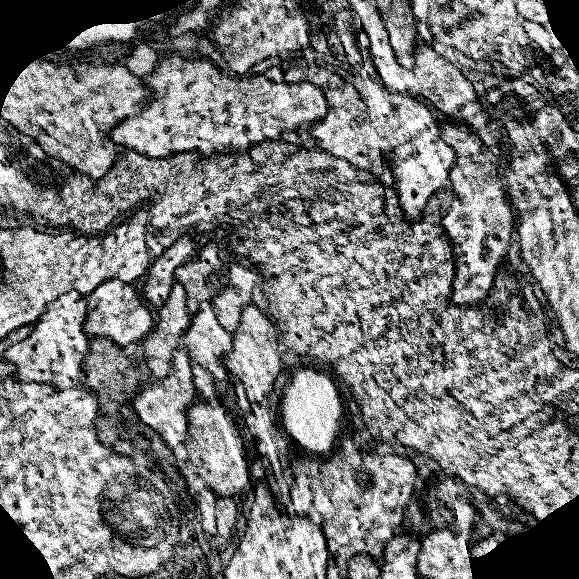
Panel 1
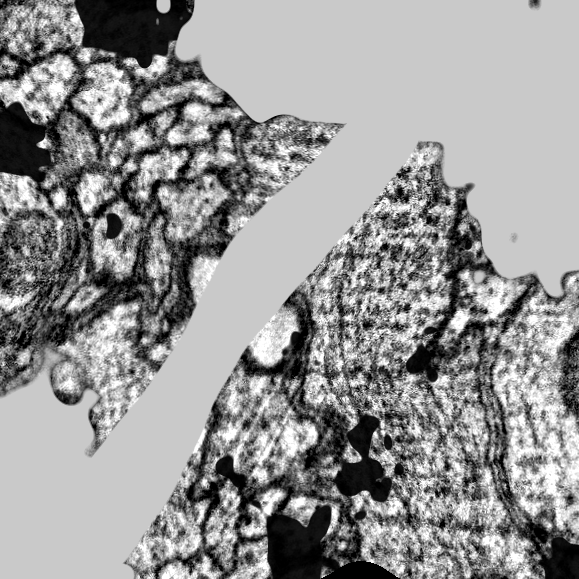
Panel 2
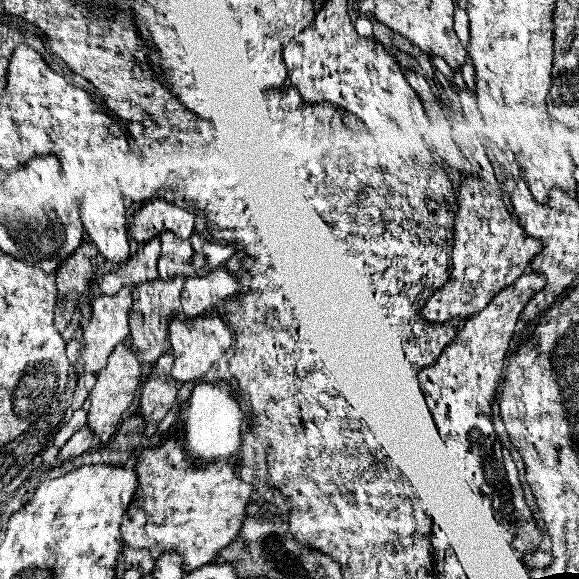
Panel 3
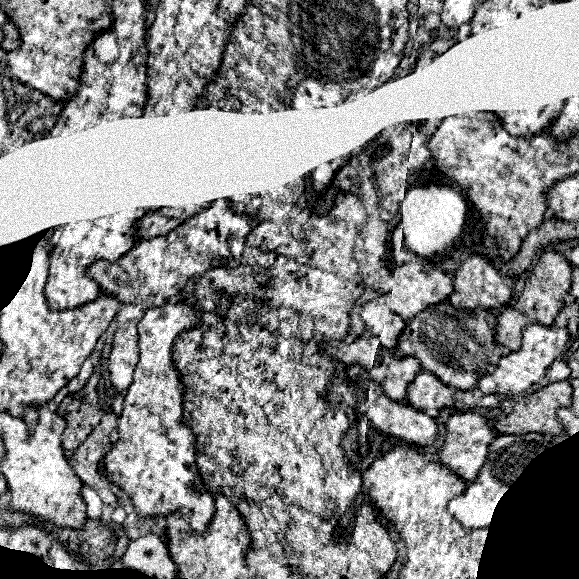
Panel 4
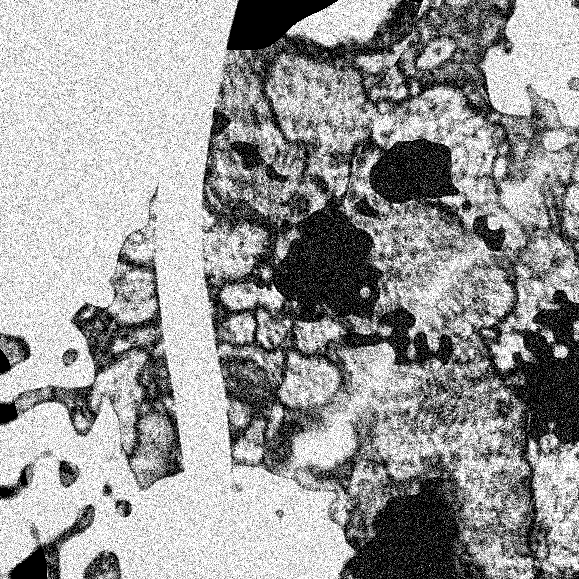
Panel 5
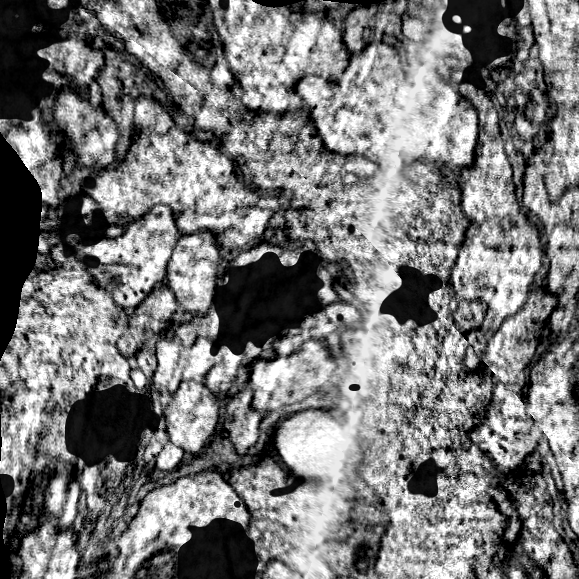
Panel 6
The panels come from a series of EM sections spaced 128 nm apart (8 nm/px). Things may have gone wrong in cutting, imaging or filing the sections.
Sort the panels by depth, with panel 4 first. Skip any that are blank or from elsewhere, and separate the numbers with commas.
4, 5, 3, 6, 1, 2

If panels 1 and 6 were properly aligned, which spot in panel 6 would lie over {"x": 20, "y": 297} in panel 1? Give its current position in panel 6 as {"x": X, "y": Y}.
{"x": 138, "y": 193}

